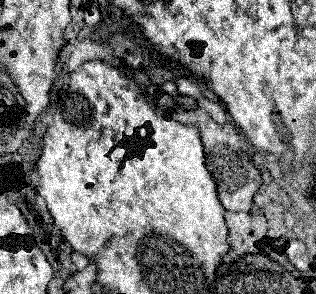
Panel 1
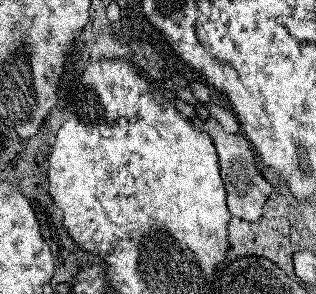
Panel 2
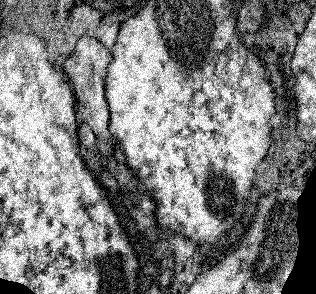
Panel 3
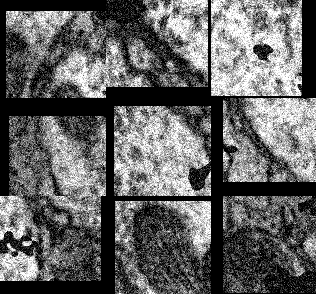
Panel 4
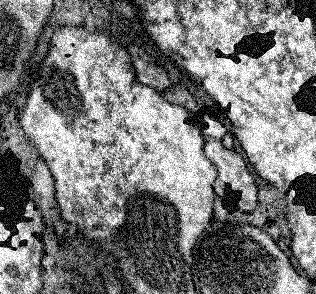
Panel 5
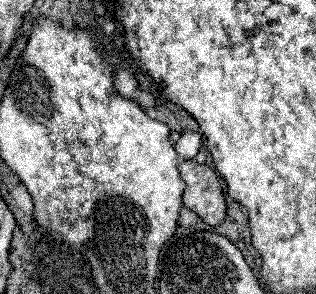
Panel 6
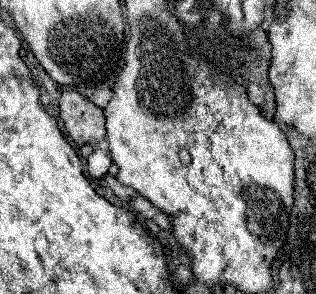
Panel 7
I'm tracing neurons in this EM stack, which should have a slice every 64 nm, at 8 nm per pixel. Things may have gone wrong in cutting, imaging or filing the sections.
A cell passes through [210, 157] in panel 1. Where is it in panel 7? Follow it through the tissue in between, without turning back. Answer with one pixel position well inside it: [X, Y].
[86, 124]

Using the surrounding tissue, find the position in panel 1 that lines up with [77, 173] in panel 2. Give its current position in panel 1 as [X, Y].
[67, 174]

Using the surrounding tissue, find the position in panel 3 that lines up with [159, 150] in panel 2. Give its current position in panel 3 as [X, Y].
[161, 129]

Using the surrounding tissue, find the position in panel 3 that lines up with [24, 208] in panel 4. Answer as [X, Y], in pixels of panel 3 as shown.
[297, 96]

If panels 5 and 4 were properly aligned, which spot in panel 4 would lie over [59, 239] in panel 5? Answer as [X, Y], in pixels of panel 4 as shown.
[54, 226]

